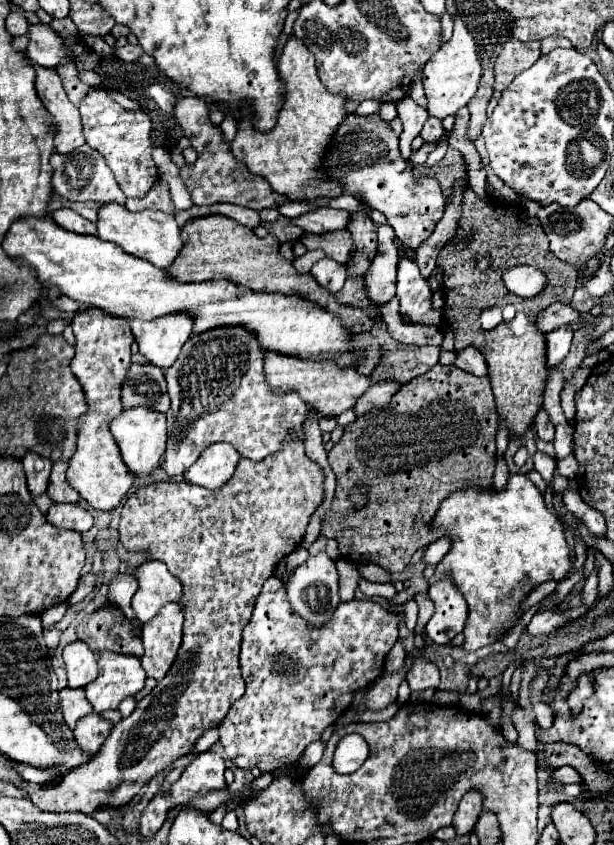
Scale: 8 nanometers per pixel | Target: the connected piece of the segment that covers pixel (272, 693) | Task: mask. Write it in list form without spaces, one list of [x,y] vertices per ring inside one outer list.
[[[270,577],[256,599],[250,623],[242,633],[240,669],[246,681],[246,693],[230,707],[226,719],[218,725],[220,743],[228,759],[240,769],[258,767],[262,773],[274,773],[296,765],[304,749],[312,741],[318,741],[324,729],[334,725],[336,719],[350,707],[354,693],[368,687],[384,673],[384,659],[398,641],[398,621],[398,615],[382,609],[374,601],[352,599],[338,605],[330,623],[312,627],[292,613],[284,593],[284,583]]]

